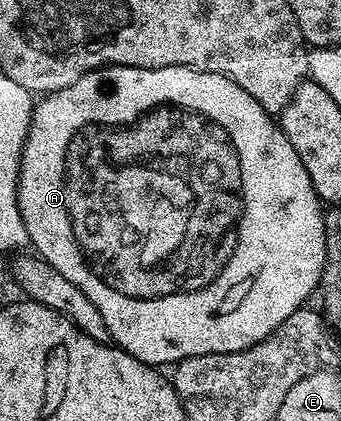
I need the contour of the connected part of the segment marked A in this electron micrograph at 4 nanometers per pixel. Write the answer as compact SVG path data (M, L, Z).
M112 65L98 67L96 71L86 71L77 81L73 81L73 85L60 91L50 92L46 97L40 99L43 100L40 103L38 100L34 104L31 113L29 133L23 146L23 156L19 166L17 201L21 209L21 217L25 221L25 229L31 238L30 246L33 248L34 254L49 265L53 265L53 269L57 269L57 273L61 273L61 277L73 281L73 285L77 285L77 289L81 289L81 293L85 293L85 297L89 297L89 301L93 301L93 305L97 305L111 334L110 342L114 346L137 357L137 361L152 365L163 365L159 363L174 365L180 363L185 357L197 357L209 353L237 353L241 349L249 349L253 345L257 345L262 339L274 333L277 325L281 325L281 321L285 321L294 311L300 310L306 304L309 295L315 288L318 288L325 257L324 204L317 197L317 193L313 189L313 181L309 181L309 173L305 173L305 165L301 165L301 157L297 157L297 149L293 149L293 145L289 145L289 137L285 137L283 128L268 111L261 109L261 105L257 105L257 101L253 101L253 97L249 97L249 93L245 93L245 89L241 89L241 85L237 85L237 81L233 81L221 73L209 73L196 67L182 67L181 65L158 67L157 69Z

